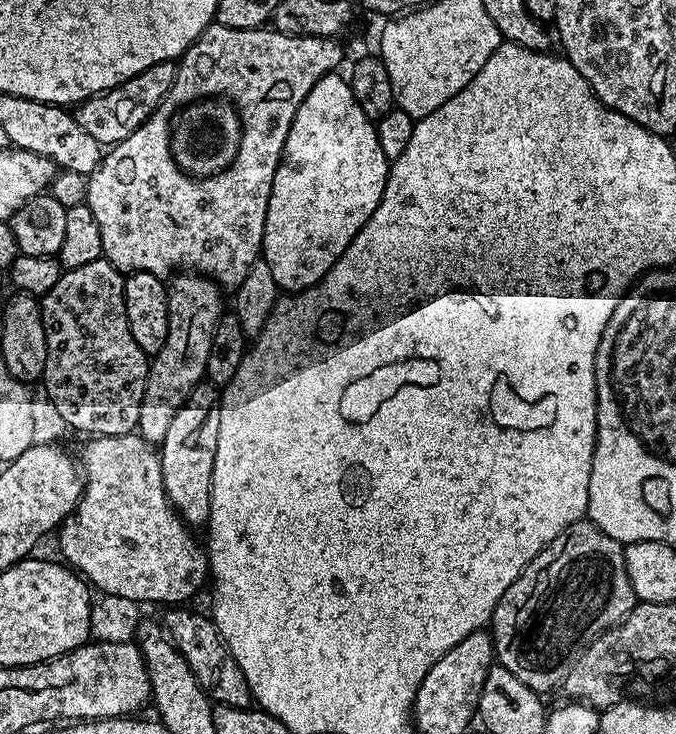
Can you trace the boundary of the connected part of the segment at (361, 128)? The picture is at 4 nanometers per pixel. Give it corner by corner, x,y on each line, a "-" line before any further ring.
340,74
324,76
294,114
268,199
262,258
274,273
277,289
288,294
305,292
327,274
374,214
388,181
389,167
390,161
378,146
375,123
358,106
351,83

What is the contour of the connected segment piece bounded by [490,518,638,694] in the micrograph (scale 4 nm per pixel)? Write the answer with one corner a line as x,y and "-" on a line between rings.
585,518
575,520
562,534
558,534
558,538
551,540
539,554
536,555
526,566
526,570
522,570
522,574
518,574
518,578
514,578
514,582
510,582
510,590
506,590
506,594
502,594
502,598
498,602
498,606
494,610
490,621
490,635
492,637
492,646
494,649
495,659
498,661
499,667
510,670
510,674
514,674
514,678
518,678
518,682
526,682
526,686
530,686
541,694
552,692
563,685
564,679
570,673
573,657
583,654
593,642
601,636
607,628
615,628
637,603
634,590
630,586
630,578
626,578
626,562
624,561
624,545
620,541
610,538
597,524

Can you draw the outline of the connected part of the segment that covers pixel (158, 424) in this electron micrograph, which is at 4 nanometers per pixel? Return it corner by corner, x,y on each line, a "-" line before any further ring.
176,274
171,277
167,289
166,342
162,342
162,350
151,357
136,423
138,435
153,446
159,446
164,441
174,414
178,414
180,407
188,401
188,395
194,390
194,386
205,379
206,358
210,358
214,326
218,326
225,311
224,304
220,301
222,289
212,278
197,274

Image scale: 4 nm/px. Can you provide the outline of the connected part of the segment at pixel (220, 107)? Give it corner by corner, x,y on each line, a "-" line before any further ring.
209,98
197,100
187,108
179,109
175,117
172,130
172,157
174,162
188,176
217,176
226,170
236,157
236,147
240,145
240,117
236,115
235,108
223,98

